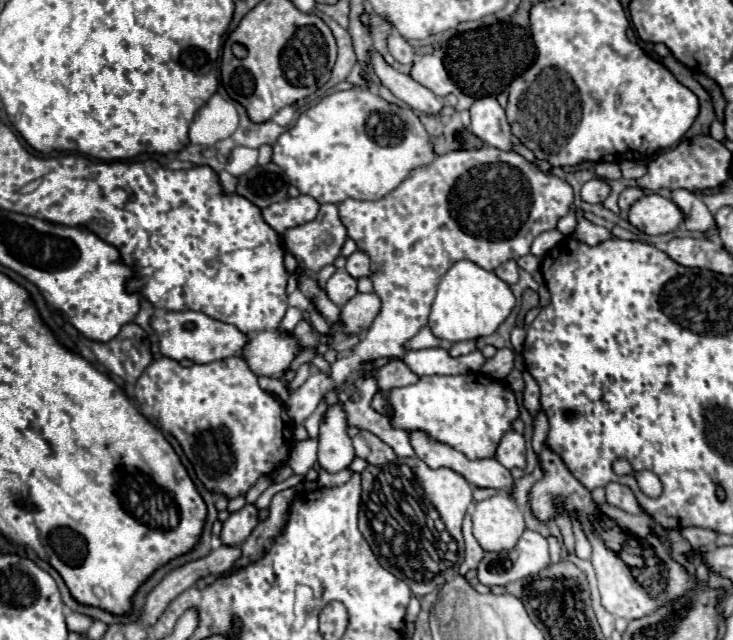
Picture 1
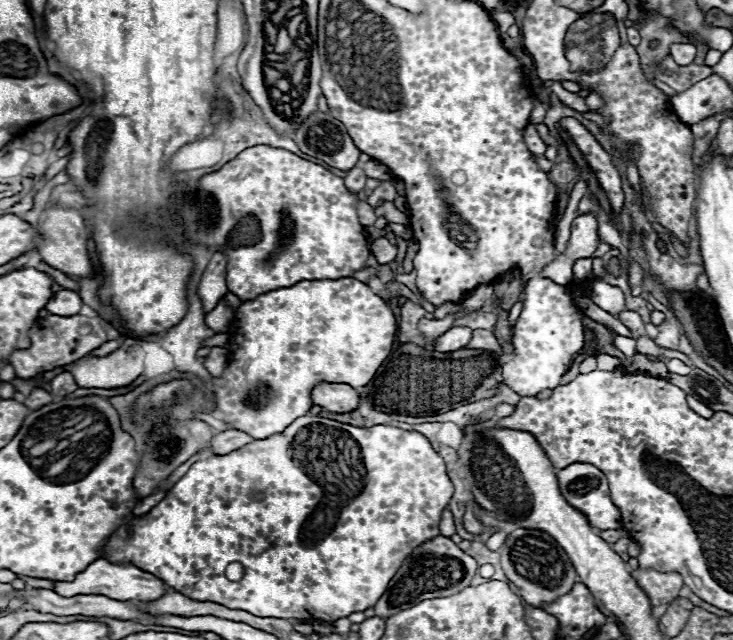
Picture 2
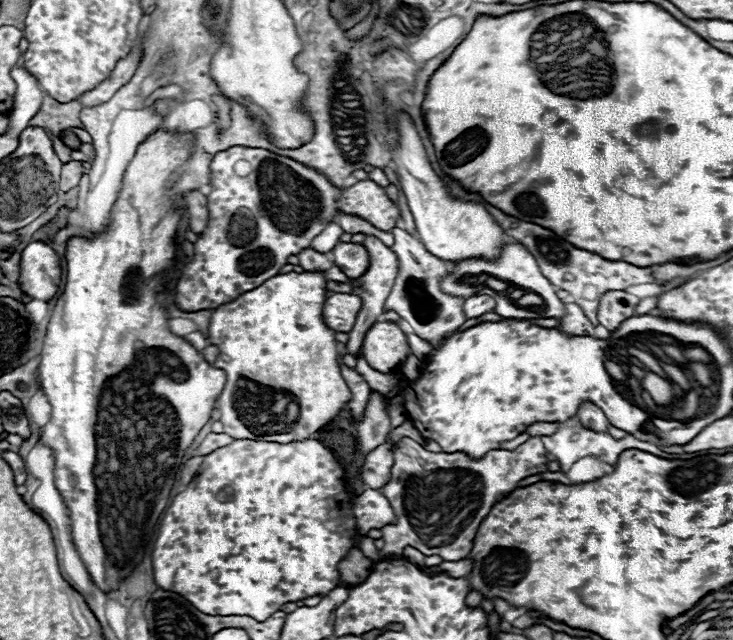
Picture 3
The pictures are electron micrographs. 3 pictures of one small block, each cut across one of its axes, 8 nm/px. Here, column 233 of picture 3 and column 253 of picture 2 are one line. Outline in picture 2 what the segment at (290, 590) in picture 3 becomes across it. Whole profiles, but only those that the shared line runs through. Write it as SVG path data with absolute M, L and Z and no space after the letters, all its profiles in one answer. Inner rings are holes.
M302 416L294 420L284 432L270 436L266 440L254 440L252 444L242 446L226 456L210 456L206 460L196 462L184 476L178 480L148 514L134 518L128 528L118 528L102 546L102 558L112 560L112 564L136 564L144 568L144 572L152 572L160 576L168 588L182 592L188 598L216 602L232 610L246 610L254 616L262 618L296 618L296 620L322 620L322 622L336 622L338 618L346 618L352 612L362 612L376 604L376 600L386 592L388 582L398 572L404 558L422 542L440 534L440 514L448 506L452 498L454 486L446 476L446 466L440 454L430 446L430 442L418 432L406 432L396 426L372 426L372 428L358 428L334 420L326 420L320 416ZM230 562L240 562L244 566L244 576L238 582L230 582L224 576L224 570Z

